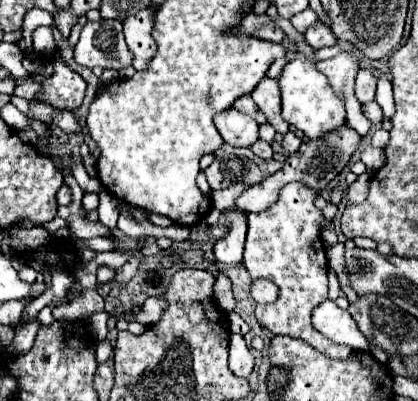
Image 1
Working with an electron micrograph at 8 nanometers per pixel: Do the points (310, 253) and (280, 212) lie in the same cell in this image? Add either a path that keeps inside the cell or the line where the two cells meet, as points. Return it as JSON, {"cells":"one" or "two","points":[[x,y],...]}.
{"cells":"one","points":[[300,244]]}

